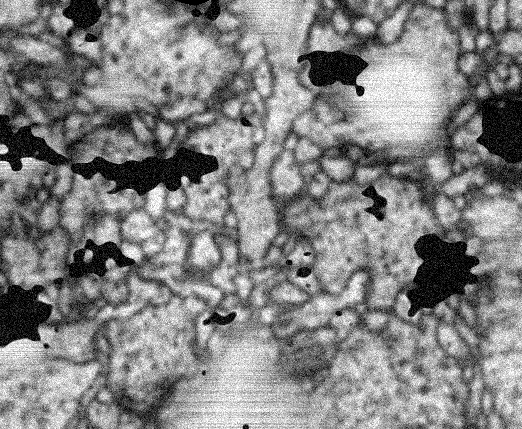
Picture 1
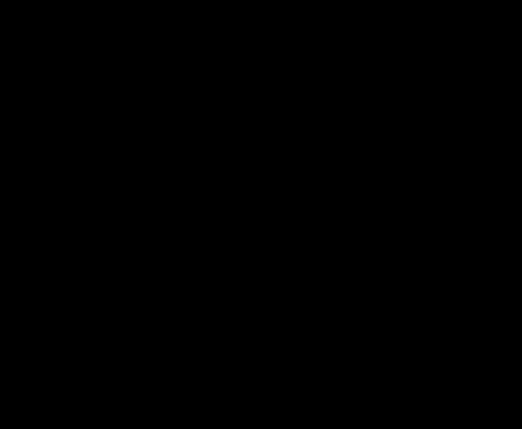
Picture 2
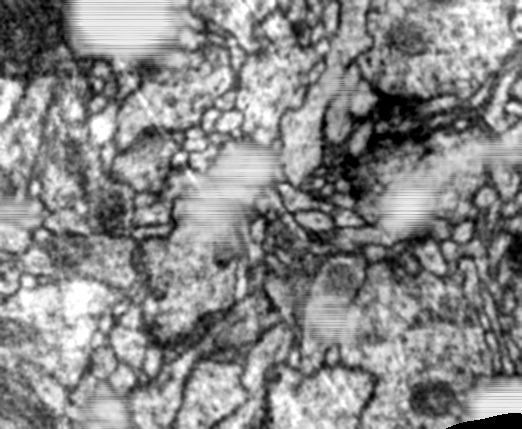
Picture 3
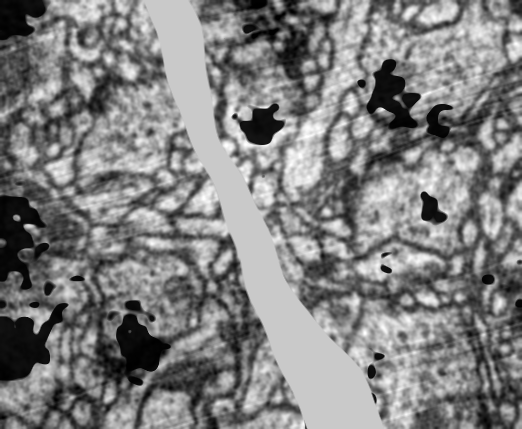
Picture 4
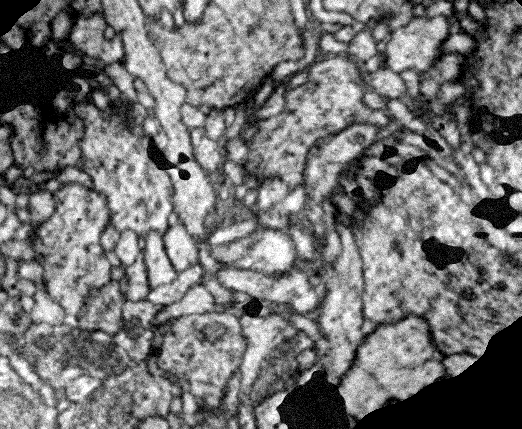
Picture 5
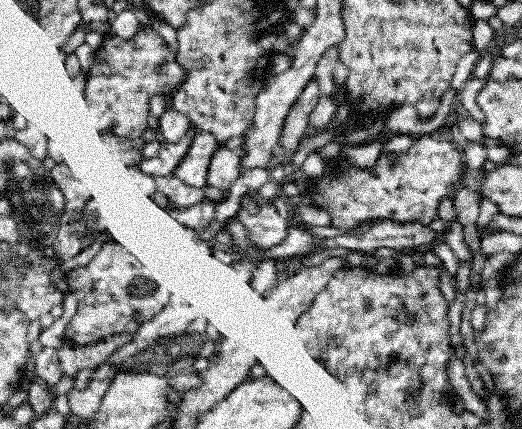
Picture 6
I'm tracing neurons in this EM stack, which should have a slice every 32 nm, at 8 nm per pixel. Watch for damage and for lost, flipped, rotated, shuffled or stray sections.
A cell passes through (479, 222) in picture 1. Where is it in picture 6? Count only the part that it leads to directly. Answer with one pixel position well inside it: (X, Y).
(517, 190)

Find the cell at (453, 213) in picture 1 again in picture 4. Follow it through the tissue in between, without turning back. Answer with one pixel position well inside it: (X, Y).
(491, 215)

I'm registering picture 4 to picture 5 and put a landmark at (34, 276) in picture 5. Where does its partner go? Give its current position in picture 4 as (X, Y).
(80, 124)

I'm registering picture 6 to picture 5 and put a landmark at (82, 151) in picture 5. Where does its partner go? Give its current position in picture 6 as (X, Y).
(190, 25)

